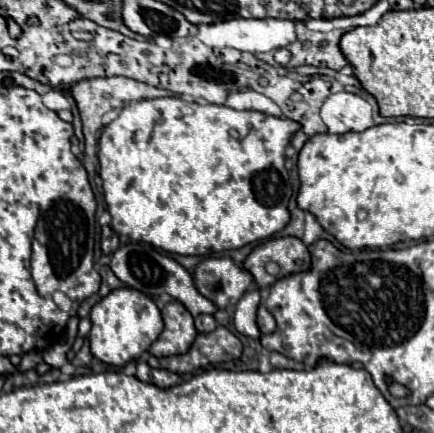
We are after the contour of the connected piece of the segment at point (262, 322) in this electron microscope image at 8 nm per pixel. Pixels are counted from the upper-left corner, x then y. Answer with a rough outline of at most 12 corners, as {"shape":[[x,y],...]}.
{"shape":[[261,304],[257,310],[257,326],[263,334],[275,330],[275,318]]}

